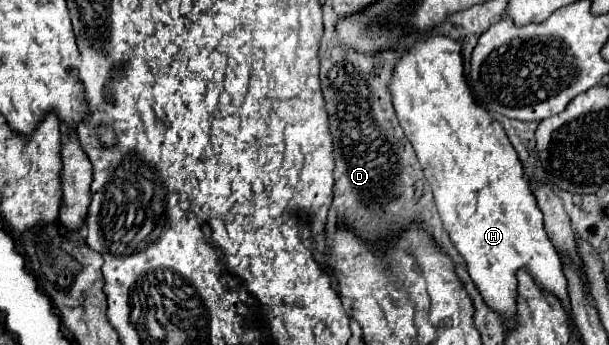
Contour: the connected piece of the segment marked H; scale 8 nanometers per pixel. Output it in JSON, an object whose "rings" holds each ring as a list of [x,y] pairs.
{"rings":[[[445,35],[417,39],[415,45],[399,57],[389,83],[389,91],[393,97],[393,107],[399,125],[403,127],[405,137],[411,141],[417,153],[425,179],[431,183],[443,227],[447,229],[457,251],[467,261],[469,275],[475,281],[487,305],[503,315],[503,323],[507,327],[513,327],[517,271],[525,267],[533,275],[533,279],[547,289],[547,293],[557,295],[563,301],[565,309],[571,311],[561,259],[543,229],[543,213],[535,203],[527,179],[523,179],[523,167],[501,123],[491,119],[489,113],[475,103],[469,91],[463,71],[461,43]]]}

